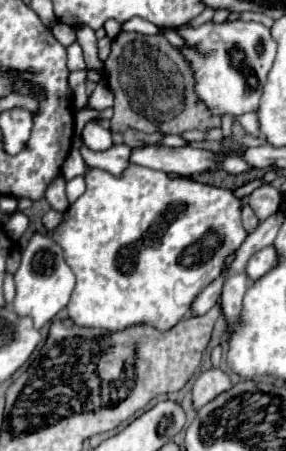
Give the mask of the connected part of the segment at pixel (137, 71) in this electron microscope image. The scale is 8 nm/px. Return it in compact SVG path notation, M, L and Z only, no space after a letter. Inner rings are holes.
M121 33L117 39L125 43L123 53L119 57L119 73L115 63L107 63L107 71L105 71L107 85L115 93L115 107L113 107L115 113L111 119L111 133L137 129L137 131L149 131L149 133L161 131L165 135L167 133L181 135L187 129L207 131L211 127L221 127L221 119L213 117L205 109L205 105L201 105L193 95L193 79L191 79L189 67L185 65L185 59L181 57L181 53L173 49L163 35Z

